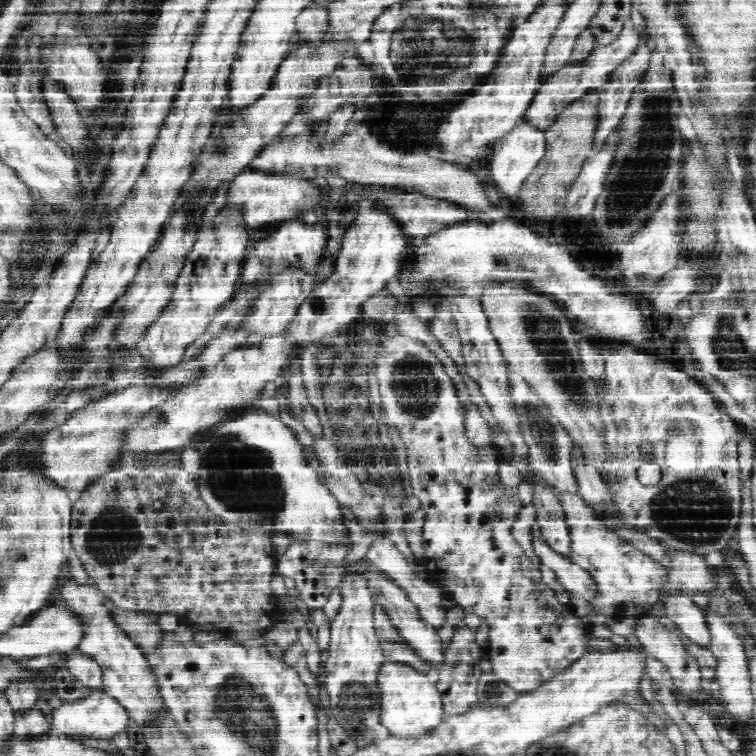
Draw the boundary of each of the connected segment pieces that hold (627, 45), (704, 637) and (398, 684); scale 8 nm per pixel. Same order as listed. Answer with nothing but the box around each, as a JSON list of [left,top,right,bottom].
[[522,28,638,132],[666,594,712,649],[381,662,444,737]]

